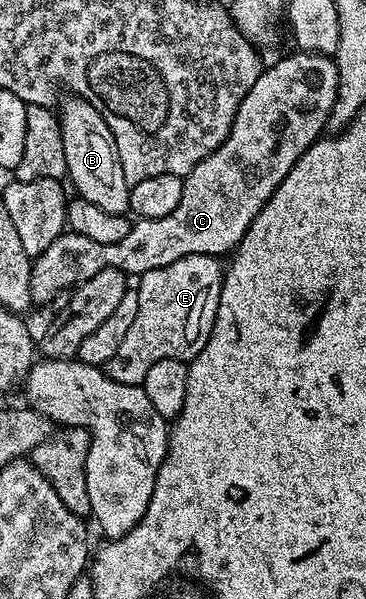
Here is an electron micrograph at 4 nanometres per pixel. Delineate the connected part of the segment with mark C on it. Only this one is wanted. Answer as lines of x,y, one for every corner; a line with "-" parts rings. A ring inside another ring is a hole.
294,50
291,56
276,61
271,68
269,65
242,99
226,141
211,156
201,160
183,179
180,206
176,206
172,214
164,214
164,218
135,219
128,234
120,238
120,242
92,242
92,238
84,238
84,234
69,230
63,232
56,242
52,242
52,246
48,246
48,250
44,250
44,254
33,257
30,287
33,303
49,305
61,292
83,284
92,278
92,274
100,274
100,270
105,268
115,268
130,278
141,278
148,270
172,266
172,262
180,262
180,258
188,258
192,254
222,258
225,252
233,253
256,214
260,214
280,182
284,182
288,170
292,170
299,158
327,131
337,97
338,61
334,56

